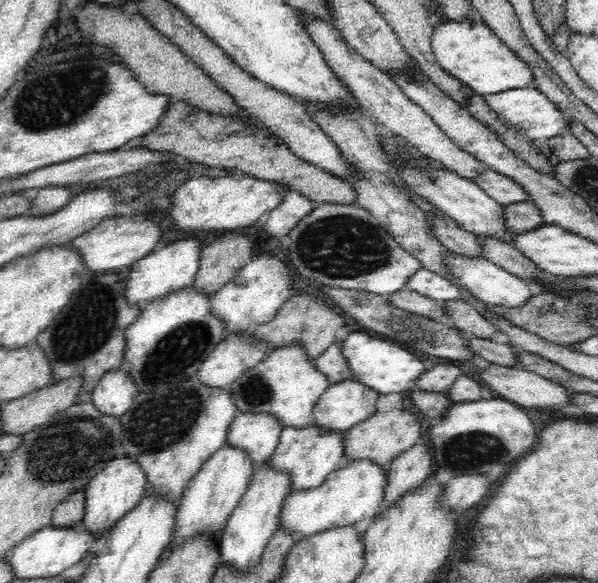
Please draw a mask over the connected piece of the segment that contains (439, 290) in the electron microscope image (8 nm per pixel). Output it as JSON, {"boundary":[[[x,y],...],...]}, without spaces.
{"boundary":[[[424,267],[414,274],[408,289],[438,301],[458,300],[461,293],[450,279]]]}

